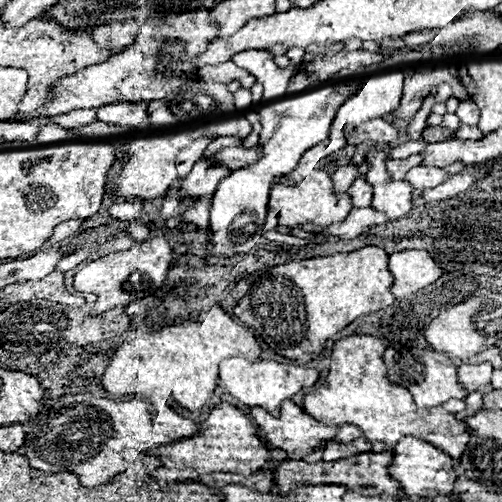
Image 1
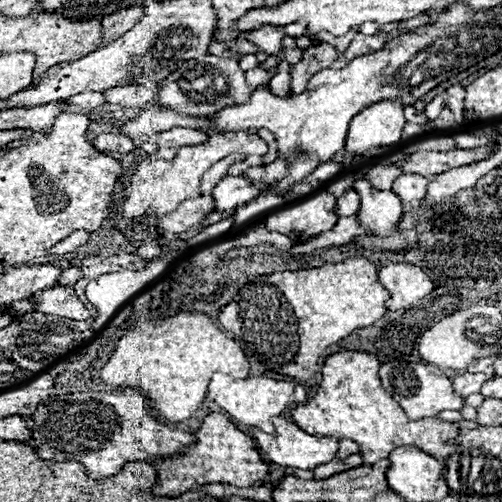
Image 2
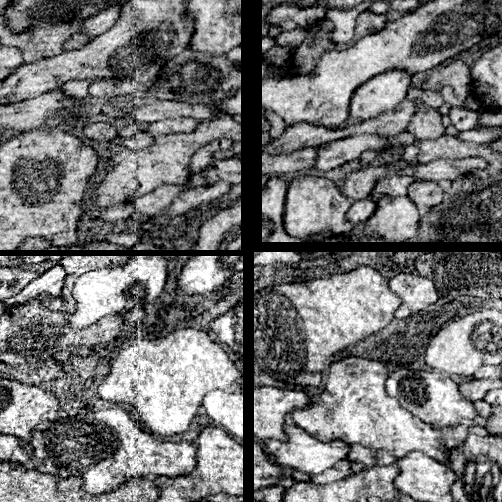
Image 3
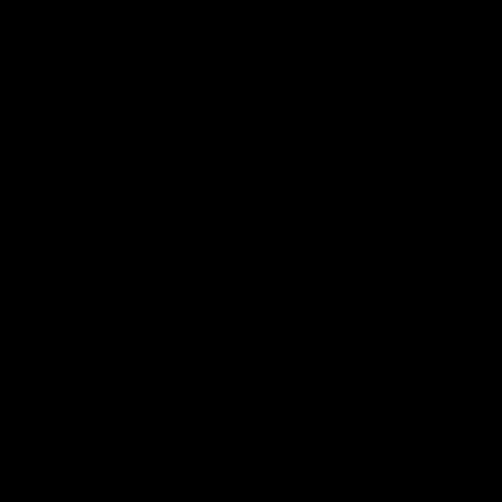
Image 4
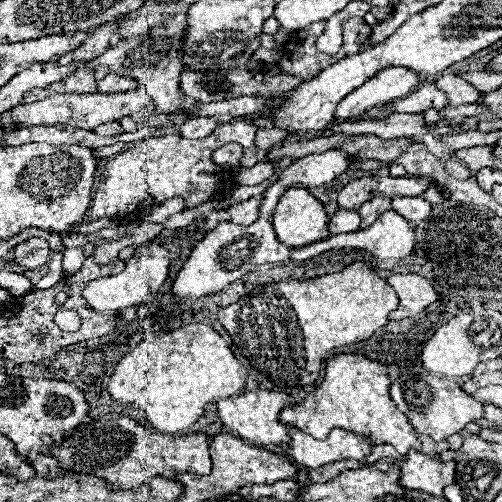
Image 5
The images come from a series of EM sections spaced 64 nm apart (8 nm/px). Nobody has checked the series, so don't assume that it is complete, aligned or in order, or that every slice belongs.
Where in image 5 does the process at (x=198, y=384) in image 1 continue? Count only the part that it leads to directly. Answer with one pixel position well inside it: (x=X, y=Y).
(x=172, y=377)

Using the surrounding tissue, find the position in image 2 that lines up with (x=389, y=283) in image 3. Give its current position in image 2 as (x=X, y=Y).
(x=382, y=273)

